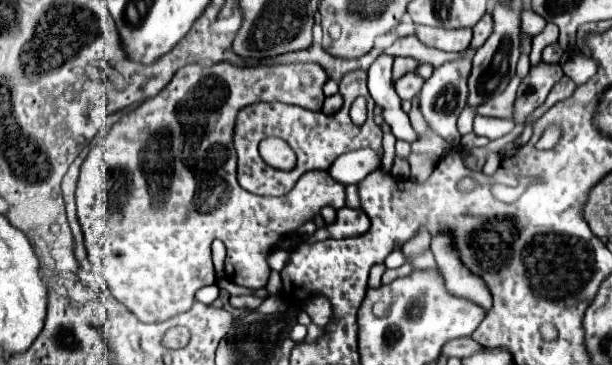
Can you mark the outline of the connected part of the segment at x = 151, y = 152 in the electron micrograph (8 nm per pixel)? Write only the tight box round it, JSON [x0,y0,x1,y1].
[76,62,346,322]

